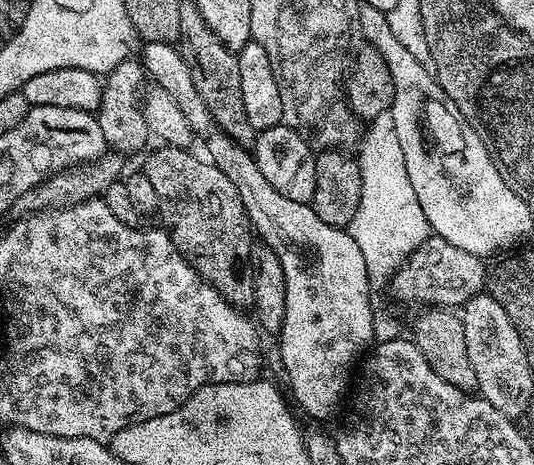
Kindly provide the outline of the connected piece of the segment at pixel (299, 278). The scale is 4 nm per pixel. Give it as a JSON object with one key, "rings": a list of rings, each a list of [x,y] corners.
{"rings":[[[155,42],[144,50],[146,52],[145,56],[143,55],[143,63],[152,83],[167,90],[167,94],[175,98],[179,110],[183,110],[183,118],[187,118],[187,126],[191,126],[194,137],[205,143],[205,148],[209,151],[208,159],[216,168],[223,170],[223,174],[231,178],[231,182],[235,182],[254,233],[281,259],[285,275],[285,324],[279,333],[281,364],[289,375],[289,388],[302,410],[311,416],[331,415],[336,410],[337,403],[345,396],[345,387],[349,384],[353,363],[362,359],[363,353],[375,340],[375,305],[369,301],[371,273],[363,258],[363,250],[359,250],[359,242],[355,242],[355,238],[346,229],[327,226],[327,222],[323,222],[323,218],[319,218],[309,204],[291,202],[291,198],[283,198],[283,194],[279,194],[279,190],[275,190],[275,186],[271,186],[271,182],[263,178],[263,170],[259,170],[250,149],[236,144],[231,137],[223,134],[221,127],[211,118],[207,102],[203,102],[199,90],[195,90],[195,82],[191,82],[188,62],[174,45]]]}

